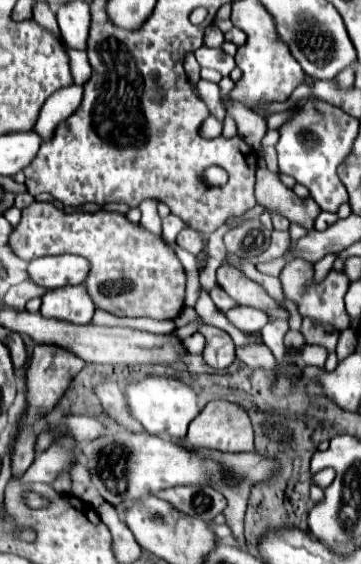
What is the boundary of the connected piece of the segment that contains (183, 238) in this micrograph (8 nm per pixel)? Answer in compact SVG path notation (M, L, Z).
M183 229L179 235L177 235L177 245L187 249L189 253L197 255L201 249L203 249L203 241L201 241L201 235L195 231L195 229Z

